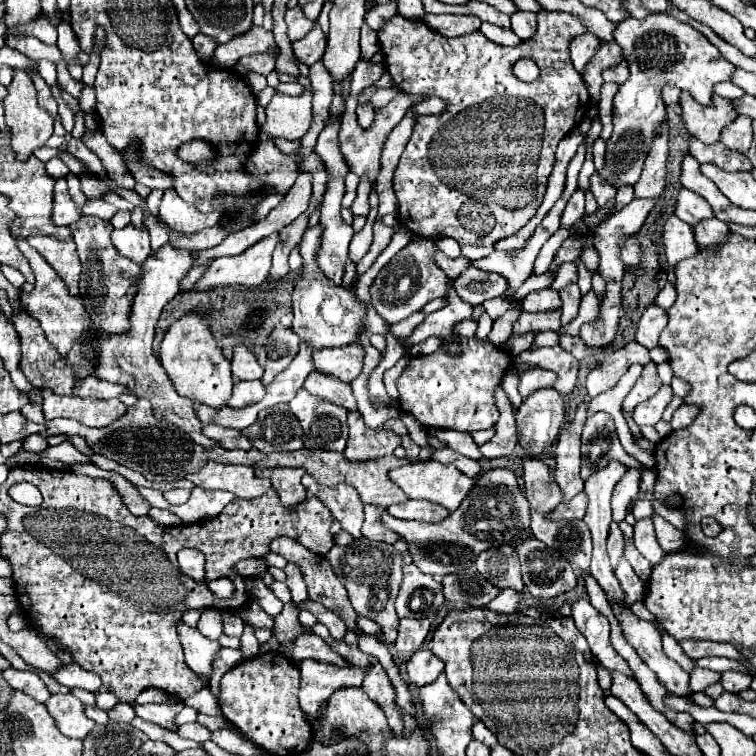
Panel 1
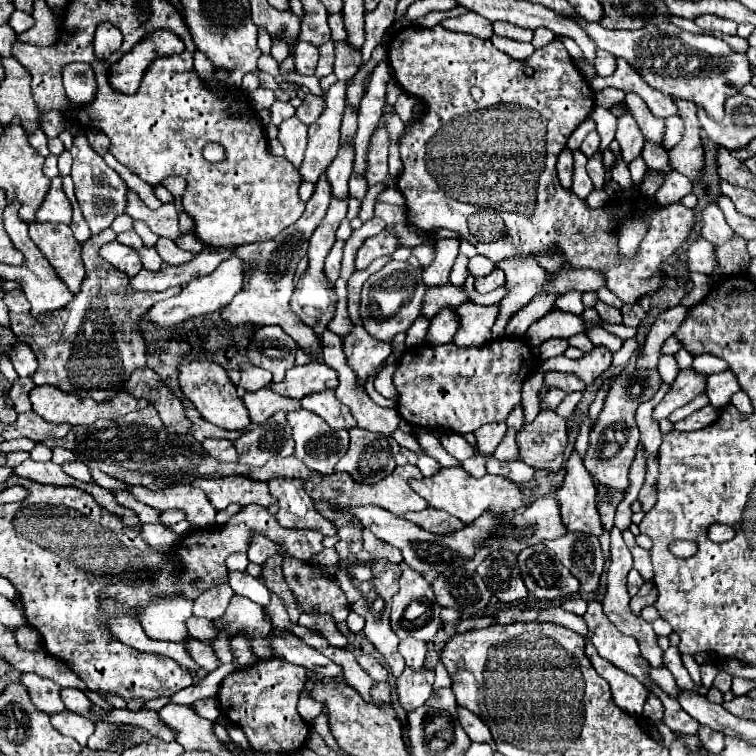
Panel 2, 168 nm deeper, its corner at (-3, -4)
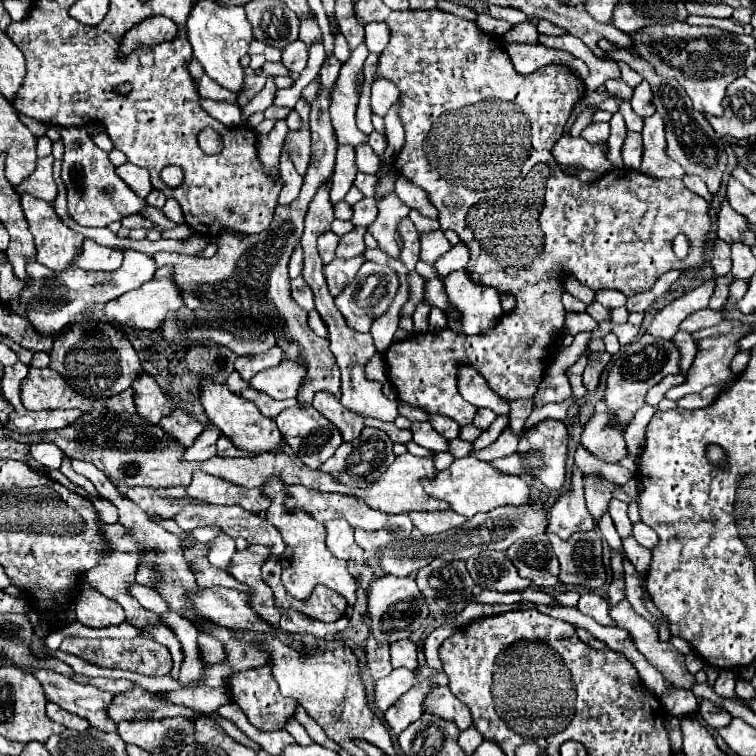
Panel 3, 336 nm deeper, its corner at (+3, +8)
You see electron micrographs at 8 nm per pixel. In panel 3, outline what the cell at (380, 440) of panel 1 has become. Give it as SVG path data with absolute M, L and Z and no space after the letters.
M364 428L360 440L354 440L352 444L342 444L336 454L332 458L328 458L320 470L330 474L336 482L346 484L350 488L366 488L370 484L374 484L376 480L380 480L380 476L388 470L388 466L394 462L394 452L392 452L392 442L390 438L376 428Z

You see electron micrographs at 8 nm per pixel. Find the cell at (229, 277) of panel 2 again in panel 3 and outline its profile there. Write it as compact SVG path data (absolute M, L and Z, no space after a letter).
M152 278L144 282L140 288L126 292L124 296L110 300L104 304L104 322L116 324L122 328L132 328L132 330L156 330L160 322L166 318L168 310L178 310L182 308L184 302L180 300L180 290L172 284L168 278Z

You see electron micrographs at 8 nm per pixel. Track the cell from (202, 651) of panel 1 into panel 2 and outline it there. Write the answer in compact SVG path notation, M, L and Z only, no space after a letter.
M180 596L156 600L152 606L142 612L142 628L154 640L188 644L190 634L186 628L186 620L192 616L192 602Z

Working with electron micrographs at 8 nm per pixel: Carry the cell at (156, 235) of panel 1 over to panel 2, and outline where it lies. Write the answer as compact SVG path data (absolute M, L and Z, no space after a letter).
M144 246L144 248L138 250L138 254L142 256L144 268L148 268L148 270L158 270L158 268L162 268L162 258L160 258L160 254L156 252L154 246Z

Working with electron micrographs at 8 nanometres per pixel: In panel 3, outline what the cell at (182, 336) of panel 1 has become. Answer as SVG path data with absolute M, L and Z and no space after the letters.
M202 380L200 400L206 410L208 420L232 440L232 444L240 450L262 454L262 452L282 452L282 434L272 418L266 418L250 400L244 400L240 394L234 394L226 388L226 384L216 384L214 380Z

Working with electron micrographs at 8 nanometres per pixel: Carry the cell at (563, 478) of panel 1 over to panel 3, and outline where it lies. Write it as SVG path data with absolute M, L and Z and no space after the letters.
M574 466L572 474L572 490L558 498L558 502L548 512L548 526L546 532L552 532L560 536L562 540L568 540L576 532L592 530L596 526L596 520L590 518L590 512L586 508L584 500L584 486L582 486L582 472Z

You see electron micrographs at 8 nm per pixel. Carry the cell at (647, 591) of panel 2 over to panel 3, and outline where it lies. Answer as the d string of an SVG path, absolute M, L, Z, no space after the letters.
M628 600L610 606L610 616L620 628L628 630L636 648L664 674L668 684L686 690L692 688L696 680L686 670L684 654L680 654L670 642L662 642L658 638L658 630L654 628L654 624L636 614Z

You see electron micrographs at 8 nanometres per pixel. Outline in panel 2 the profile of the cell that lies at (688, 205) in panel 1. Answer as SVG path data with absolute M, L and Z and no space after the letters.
M714 202L702 210L702 236L710 240L714 246L724 244L726 240L730 240L730 236L734 236L734 232L724 220L722 210L718 210Z

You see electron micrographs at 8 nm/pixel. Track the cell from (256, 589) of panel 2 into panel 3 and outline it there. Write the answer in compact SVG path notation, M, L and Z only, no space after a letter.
M218 534L214 540L208 542L210 544L210 554L208 554L208 560L210 564L218 566L220 570L226 568L228 564L228 558L232 558L232 552L236 550L234 548L234 538L228 538L226 534Z

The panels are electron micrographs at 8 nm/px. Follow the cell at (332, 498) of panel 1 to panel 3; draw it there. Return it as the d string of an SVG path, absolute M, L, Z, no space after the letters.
M332 520L324 526L326 526L326 546L336 558L342 558L346 562L352 560L356 564L366 564L370 560L370 554L354 542L352 536L354 530L348 528L344 520Z

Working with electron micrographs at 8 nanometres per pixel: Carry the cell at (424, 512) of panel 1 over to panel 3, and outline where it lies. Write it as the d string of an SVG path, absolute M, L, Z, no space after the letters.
M444 510L444 512L412 512L408 514L414 522L414 526L422 534L440 534L450 528L456 528L466 522L464 516L456 514L454 510Z

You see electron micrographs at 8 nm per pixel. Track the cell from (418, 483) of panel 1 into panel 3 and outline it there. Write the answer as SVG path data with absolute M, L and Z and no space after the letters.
M472 456L458 458L444 472L436 474L436 480L424 480L430 496L446 500L452 510L460 512L466 518L472 518L478 512L490 512L498 506L526 506L530 502L530 486L518 476L500 476L490 464L480 462Z

